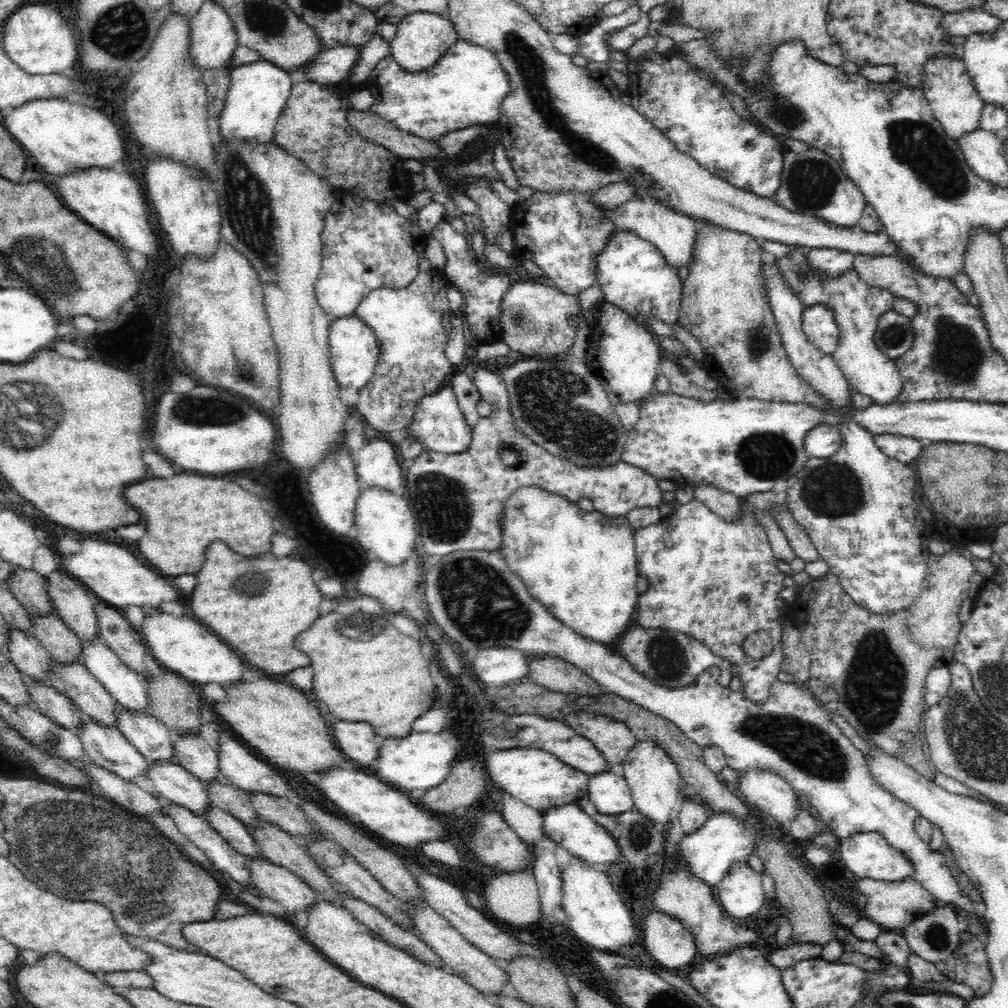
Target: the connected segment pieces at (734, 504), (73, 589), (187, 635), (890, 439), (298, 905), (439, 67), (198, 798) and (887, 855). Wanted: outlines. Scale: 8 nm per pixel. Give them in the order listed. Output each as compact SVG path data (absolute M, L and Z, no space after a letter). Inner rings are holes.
M697 484L692 486L694 499L703 502L712 512L725 521L735 521L741 515L739 497L716 486Z
M64 571L50 572L46 581L54 612L65 625L75 632L82 642L99 638L94 602L88 597L86 586Z
M160 609L147 611L144 623L138 628L150 646L154 658L163 669L180 675L184 679L196 684L218 684L222 687L236 686L238 681L252 680L252 666L244 666L226 644L218 640L218 636L210 634L202 624L198 624L192 617L180 617L168 614Z
M876 434L874 444L892 460L908 464L920 454L925 442L899 434Z
M246 856L254 890L260 897L272 898L280 902L288 915L297 910L308 912L308 908L316 901L316 893L301 878L292 874L287 868L270 864L262 858Z
M458 39L436 64L422 72L406 72L391 55L386 56L378 62L364 88L375 98L372 112L404 132L436 141L447 132L497 122L500 105L510 92L510 81L490 49Z
M167 760L150 762L147 776L168 802L179 804L190 812L206 818L206 810L212 805L206 785L180 763L174 764Z
M878 832L859 833L852 837L839 839L839 845L840 856L845 862L846 868L858 878L894 882L894 880L910 878L914 874L912 862L908 861L902 851L888 844L888 841Z

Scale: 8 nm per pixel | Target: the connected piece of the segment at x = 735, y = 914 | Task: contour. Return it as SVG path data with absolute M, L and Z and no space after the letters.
M734 863L727 875L713 887L724 912L732 918L746 918L764 904L761 873L746 863Z

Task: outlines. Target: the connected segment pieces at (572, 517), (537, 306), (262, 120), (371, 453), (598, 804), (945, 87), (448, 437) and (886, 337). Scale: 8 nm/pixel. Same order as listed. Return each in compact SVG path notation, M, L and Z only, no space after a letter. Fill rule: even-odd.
M522 486L518 491L512 493L512 496L508 498L508 502L504 504L504 512L502 512L502 544L498 546L498 552L500 556L504 558L506 564L510 564L510 570L514 571L516 575L522 578L524 585L528 587L530 595L534 599L540 601L549 613L554 615L554 618L562 621L568 625L574 632L577 632L580 636L586 637L587 639L599 642L600 644L609 645L618 642L622 638L622 634L626 632L626 628L634 621L636 616L638 599L641 595L636 589L636 579L640 575L637 569L636 555L635 555L635 540L634 531L635 529L630 526L628 519L624 516L608 516L602 514L596 509L596 511L586 512L582 510L577 504L570 502L563 496L557 494L550 494L547 491L542 491L542 488L538 486Z
M531 279L512 284L500 302L501 341L523 355L523 358L566 352L574 344L580 305L573 294L566 294L556 286Z
M260 58L256 62L234 67L230 76L225 103L218 119L221 140L237 138L256 144L270 144L276 120L284 110L293 85L287 69Z
M375 438L359 450L355 474L364 488L377 486L392 494L400 493L406 485L401 461L398 445Z
M609 770L590 775L587 796L600 814L622 814L634 810L626 779Z
M962 53L958 58L932 58L923 64L922 86L925 97L933 110L933 115L940 121L946 134L954 139L959 139L966 133L978 129L978 123L985 102L980 98L978 91L972 84L972 77L962 61Z
M442 387L438 392L420 398L415 406L413 419L406 427L404 436L417 438L422 443L424 451L460 454L470 446L473 439L473 429L464 420L453 388Z
M895 310L879 316L874 333L874 343L878 351L894 360L906 354L914 342L911 324L911 319L900 315Z

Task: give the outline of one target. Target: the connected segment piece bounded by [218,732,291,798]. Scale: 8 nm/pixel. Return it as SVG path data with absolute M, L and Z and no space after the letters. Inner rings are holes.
M219 733L218 765L222 779L244 792L263 792L272 796L288 797L291 788L277 767L258 760L238 738L230 733Z

